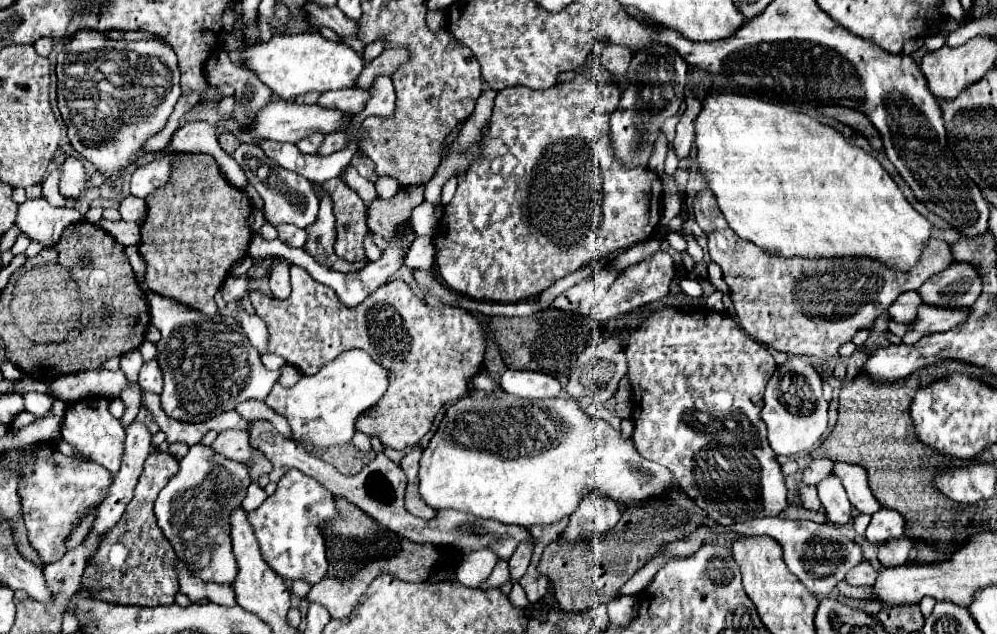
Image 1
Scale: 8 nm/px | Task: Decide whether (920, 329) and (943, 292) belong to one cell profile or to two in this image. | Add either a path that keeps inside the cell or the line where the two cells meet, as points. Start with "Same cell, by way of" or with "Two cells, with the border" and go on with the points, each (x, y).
Two cells, with the border (923, 304), (951, 308), (971, 308)

